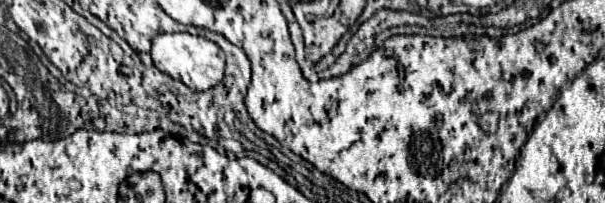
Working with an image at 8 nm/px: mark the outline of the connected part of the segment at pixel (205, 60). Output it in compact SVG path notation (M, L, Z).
M159 33L153 39L151 57L153 57L153 63L159 71L171 75L173 79L183 81L189 89L207 91L223 79L225 53L213 41L191 35L191 33Z

